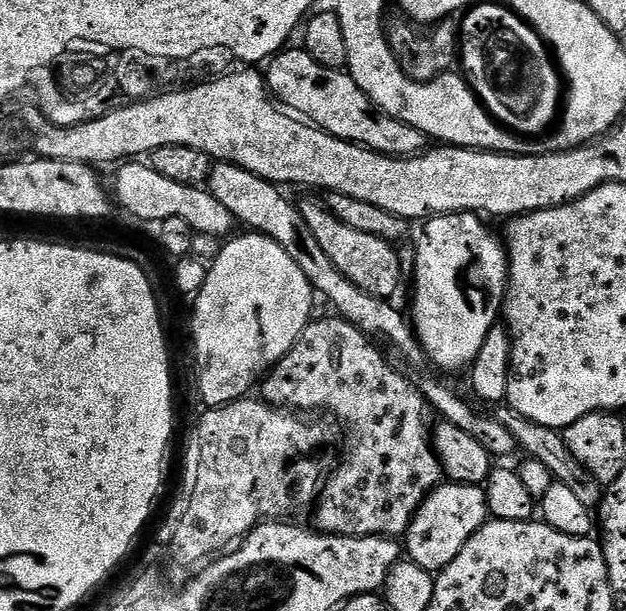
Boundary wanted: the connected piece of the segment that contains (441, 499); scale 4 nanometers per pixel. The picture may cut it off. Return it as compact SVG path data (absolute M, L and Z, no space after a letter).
M443 482L426 497L404 537L404 552L416 566L437 574L464 550L464 542L486 523L486 489L476 484Z

